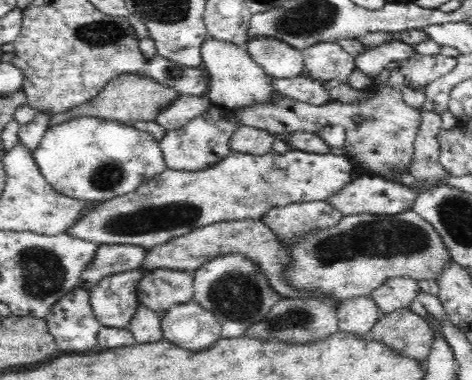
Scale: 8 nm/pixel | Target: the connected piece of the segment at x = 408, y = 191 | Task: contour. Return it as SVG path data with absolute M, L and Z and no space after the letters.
M363 172L361 176L353 179L340 193L333 195L328 201L337 207L344 216L352 214L390 214L396 215L405 212L405 210L413 209L416 198L423 192L441 185L448 184L450 175L437 180L437 182L427 182L426 180L416 180L415 186L409 186L395 180L387 180L387 178L372 174L371 172Z

